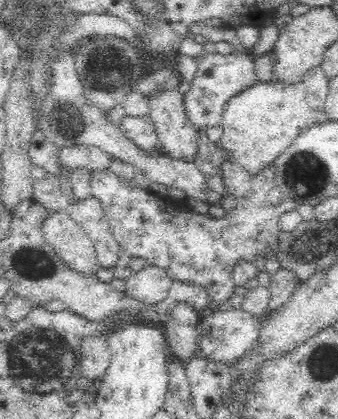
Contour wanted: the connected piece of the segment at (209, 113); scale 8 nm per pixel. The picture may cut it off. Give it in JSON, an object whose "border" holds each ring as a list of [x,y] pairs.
{"border":[[[251,53],[208,54],[200,58],[198,72],[194,76],[188,93],[183,95],[182,106],[188,121],[197,131],[221,126],[225,104],[246,88],[257,84],[259,80],[255,74],[254,55]]]}

